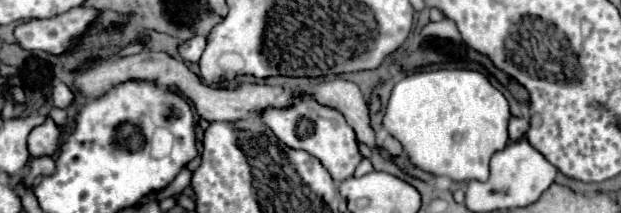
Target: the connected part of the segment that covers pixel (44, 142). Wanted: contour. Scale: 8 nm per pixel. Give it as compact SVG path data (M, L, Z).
M48 117L44 125L36 127L28 137L28 151L32 157L54 157L60 145L60 129Z

